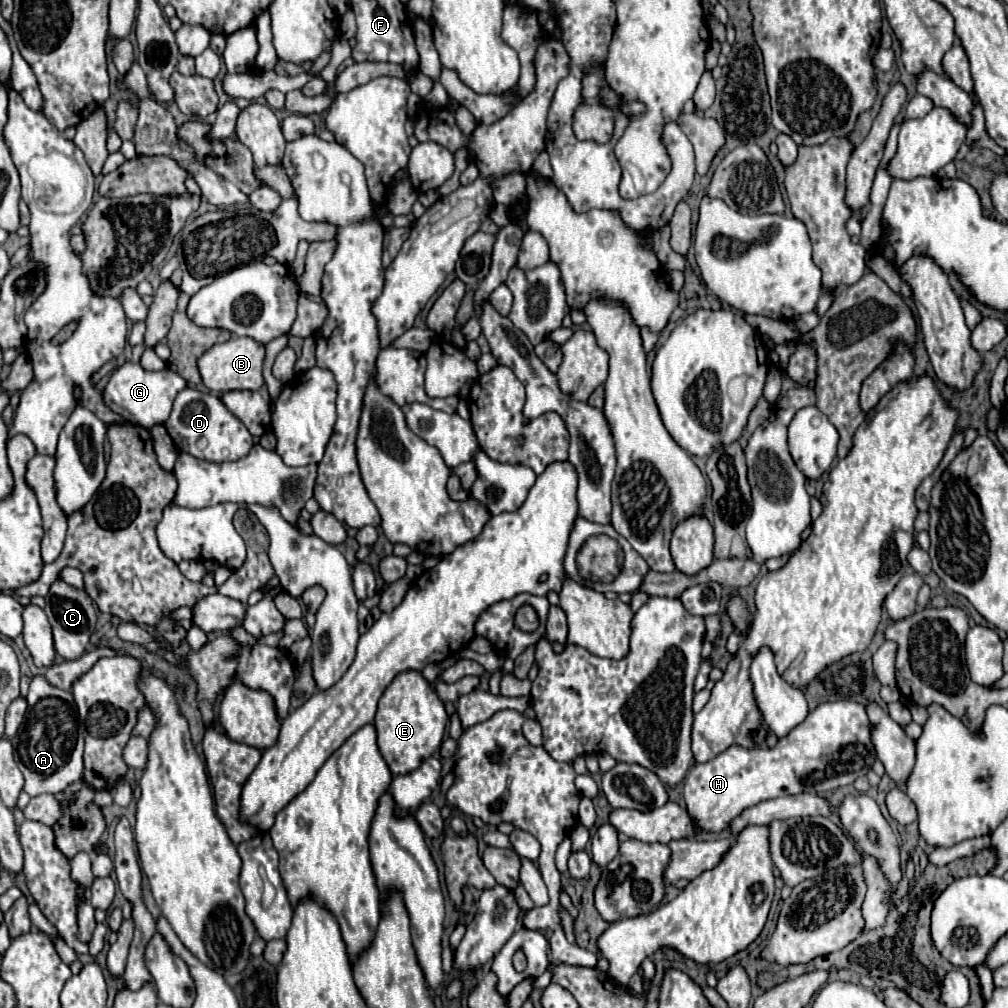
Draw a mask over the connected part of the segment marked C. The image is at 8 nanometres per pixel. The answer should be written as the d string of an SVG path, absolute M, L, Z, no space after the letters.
M56 580L50 586L50 592L46 594L44 612L52 624L52 630L54 630L56 652L64 660L78 660L78 656L82 656L86 652L86 646L88 646L90 636L96 626L96 610L94 610L94 602L90 600L90 596L84 590L70 588L64 580Z

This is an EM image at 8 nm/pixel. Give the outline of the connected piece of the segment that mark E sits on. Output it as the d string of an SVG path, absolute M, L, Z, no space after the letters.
M408 670L398 674L392 680L392 684L384 690L374 718L378 748L390 772L394 776L412 772L422 764L422 760L430 758L442 744L446 720L448 720L448 714L444 710L442 700L434 692L432 684L426 682L420 672Z

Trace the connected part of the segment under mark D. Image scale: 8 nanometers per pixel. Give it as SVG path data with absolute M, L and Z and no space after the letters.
M184 388L182 392L178 392L178 396L174 398L170 418L166 420L166 430L180 452L192 454L200 460L210 462L240 460L252 448L252 434L234 414L230 414L230 410L222 404L222 400L218 396L194 388Z

